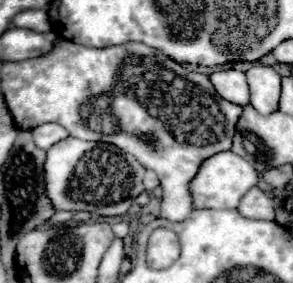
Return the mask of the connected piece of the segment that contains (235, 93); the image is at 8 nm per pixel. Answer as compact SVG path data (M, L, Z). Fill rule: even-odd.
M224 68L224 70L216 70L210 76L210 82L214 84L216 92L234 104L246 106L248 104L248 82L244 72L234 70L234 68Z

